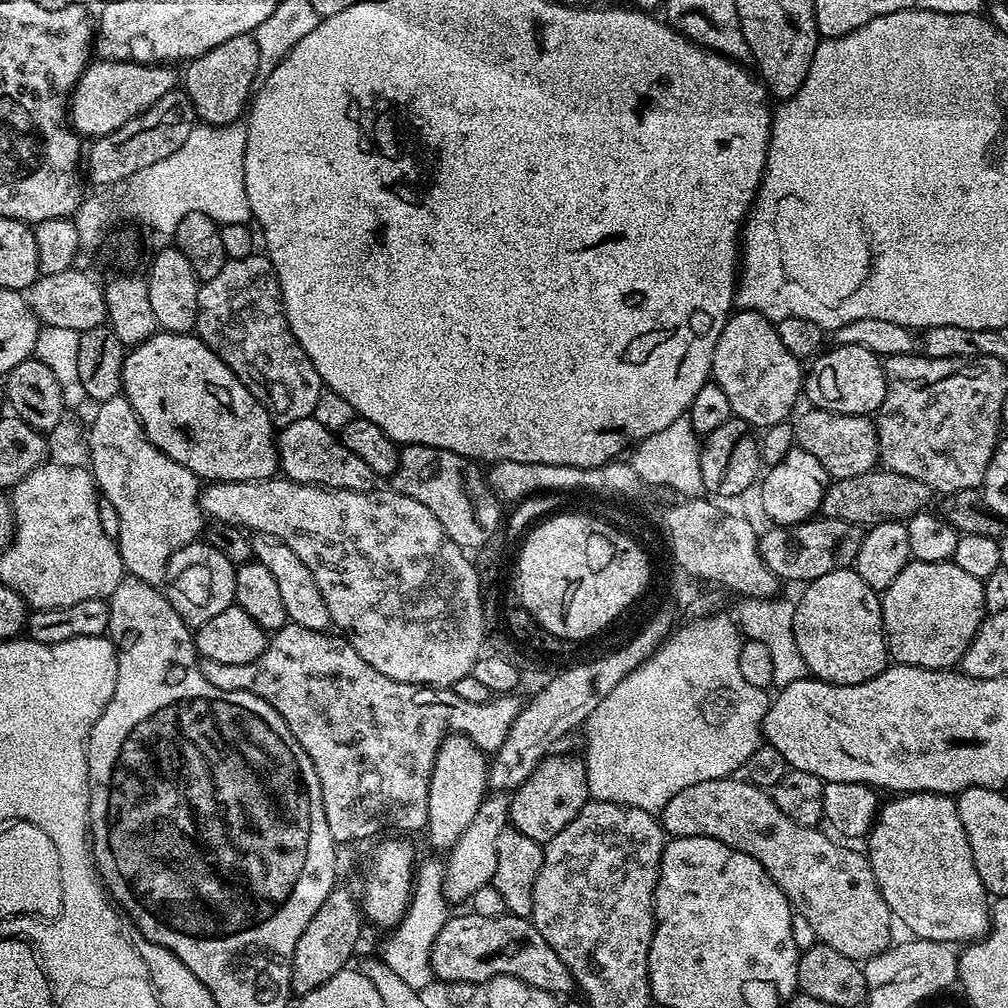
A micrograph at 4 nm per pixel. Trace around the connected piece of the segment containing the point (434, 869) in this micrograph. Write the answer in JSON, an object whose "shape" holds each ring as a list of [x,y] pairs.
{"shape":[[[424,860],[415,865],[414,883],[412,886],[412,900],[408,904],[406,914],[387,933],[388,936],[381,946],[379,955],[406,982],[406,986],[417,990],[424,990],[428,983],[433,983],[432,967],[430,966],[430,950],[434,946],[434,938],[438,938],[438,930],[448,920],[450,905],[444,899],[444,870],[439,863]]]}

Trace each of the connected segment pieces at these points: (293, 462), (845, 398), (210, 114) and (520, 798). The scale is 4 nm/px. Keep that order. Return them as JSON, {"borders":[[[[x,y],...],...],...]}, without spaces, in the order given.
{"borders":[[[[311,416],[283,425],[278,432],[279,471],[287,479],[300,484],[317,484],[319,488],[341,488],[355,492],[371,492],[377,487],[378,477],[358,454],[346,450],[337,433],[326,430],[322,422]]],[[[842,344],[832,346],[832,349],[821,351],[819,355],[811,361],[810,367],[807,369],[806,375],[802,380],[802,392],[808,396],[808,404],[814,408],[821,408],[827,412],[837,412],[838,414],[854,414],[855,416],[871,417],[873,414],[879,413],[882,402],[886,398],[886,378],[884,377],[884,365],[881,357],[876,356],[870,350],[866,350],[862,346],[850,346]]],[[[253,35],[230,38],[229,42],[222,42],[221,45],[214,46],[213,50],[208,50],[206,54],[189,61],[185,67],[187,70],[184,91],[191,98],[197,117],[212,127],[239,121],[249,105],[257,83],[260,61],[261,55]]],[[[556,755],[545,756],[544,761],[534,770],[532,777],[522,782],[520,787],[511,793],[508,802],[508,818],[511,827],[540,845],[553,840],[590,799],[584,760]]]]}

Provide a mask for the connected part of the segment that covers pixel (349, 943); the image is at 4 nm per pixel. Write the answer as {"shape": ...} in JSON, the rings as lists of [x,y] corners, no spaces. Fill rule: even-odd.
{"shape":[[[343,886],[333,888],[326,902],[318,906],[318,914],[302,930],[302,938],[298,938],[298,946],[292,951],[292,991],[297,997],[322,986],[322,982],[330,982],[334,974],[349,967],[348,959],[355,954],[360,940],[360,924],[362,909],[357,893]]]}

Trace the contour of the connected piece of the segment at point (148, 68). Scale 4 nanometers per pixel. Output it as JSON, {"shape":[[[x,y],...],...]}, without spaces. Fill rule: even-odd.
{"shape":[[[96,60],[84,69],[69,101],[71,127],[83,137],[108,136],[119,126],[146,111],[158,98],[177,87],[173,69],[159,64],[135,64],[132,61]]]}

